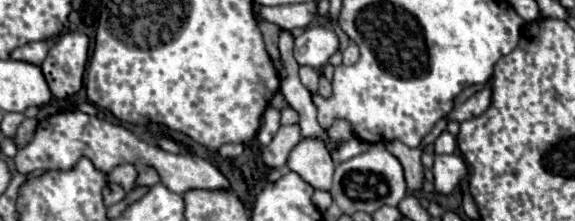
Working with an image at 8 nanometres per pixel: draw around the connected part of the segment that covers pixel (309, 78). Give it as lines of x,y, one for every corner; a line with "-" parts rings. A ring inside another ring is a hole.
300,69
300,81
310,93
318,93
318,71
316,69

